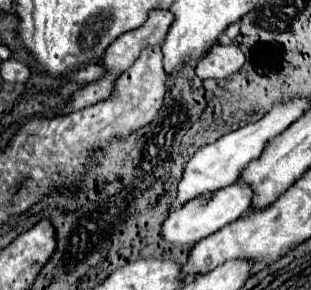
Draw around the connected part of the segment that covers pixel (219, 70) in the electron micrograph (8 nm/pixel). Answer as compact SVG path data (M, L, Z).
M239 44L229 46L213 46L205 58L201 58L195 66L195 72L201 80L207 78L227 78L237 72L245 64L245 54L241 52Z

